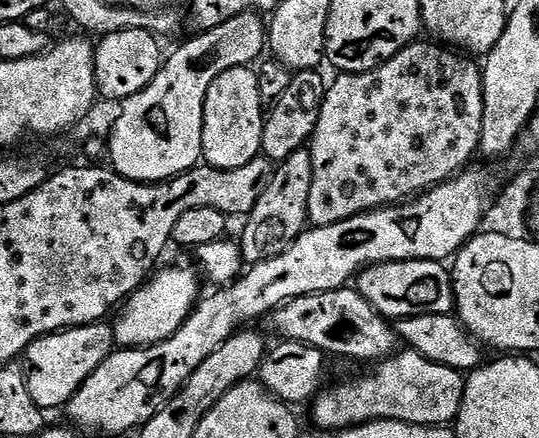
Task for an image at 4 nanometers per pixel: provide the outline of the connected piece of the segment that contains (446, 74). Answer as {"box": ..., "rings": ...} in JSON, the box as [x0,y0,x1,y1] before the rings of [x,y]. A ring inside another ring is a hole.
{"box":[309,42,483,224],"rings":[[[414,42],[407,45],[395,58],[383,62],[369,72],[347,72],[338,75],[337,81],[330,83],[325,89],[325,100],[319,110],[319,122],[313,131],[313,139],[309,153],[313,159],[313,177],[311,178],[311,194],[309,195],[309,224],[334,224],[343,222],[360,212],[370,212],[373,208],[383,208],[390,204],[402,203],[436,184],[444,184],[452,180],[458,172],[470,163],[469,160],[478,151],[483,130],[483,90],[481,89],[481,68],[473,65],[468,55],[458,54],[437,42],[421,44]]]}

